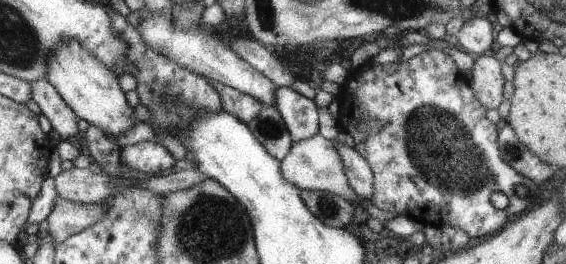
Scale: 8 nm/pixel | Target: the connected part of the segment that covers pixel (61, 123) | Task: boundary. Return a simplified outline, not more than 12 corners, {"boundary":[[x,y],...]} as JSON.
{"boundary":[[45,77],[30,82],[31,98],[53,130],[72,140],[78,116]]}

